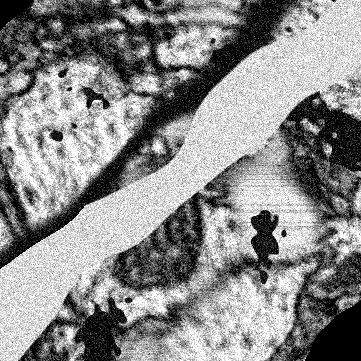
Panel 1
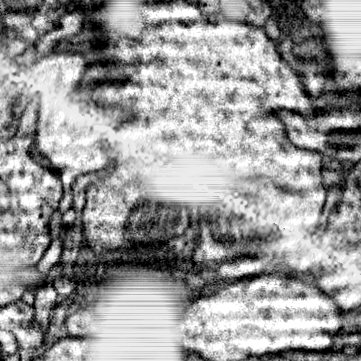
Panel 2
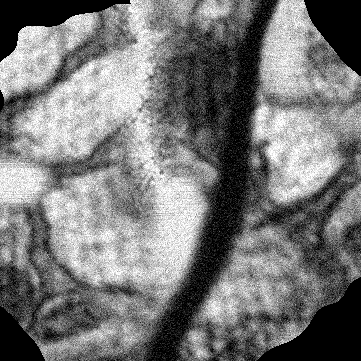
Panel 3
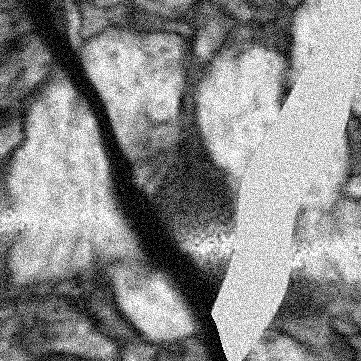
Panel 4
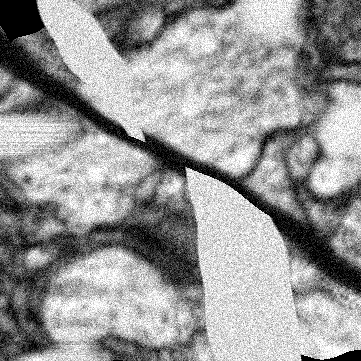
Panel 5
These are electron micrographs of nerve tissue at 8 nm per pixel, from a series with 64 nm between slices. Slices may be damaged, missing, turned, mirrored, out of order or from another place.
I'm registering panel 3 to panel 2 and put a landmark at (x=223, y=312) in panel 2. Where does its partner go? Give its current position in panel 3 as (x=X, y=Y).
(x=112, y=102)

